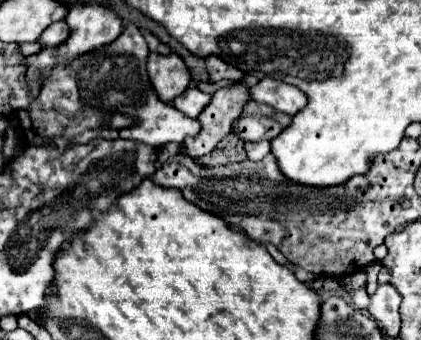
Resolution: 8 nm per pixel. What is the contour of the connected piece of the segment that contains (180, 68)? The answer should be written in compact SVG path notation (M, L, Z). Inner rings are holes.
M174 52L168 56L150 54L148 56L148 76L160 100L164 98L164 102L172 102L174 98L178 98L192 82L188 66Z

